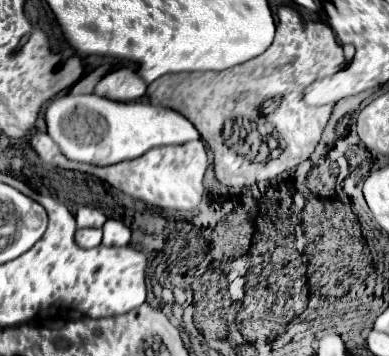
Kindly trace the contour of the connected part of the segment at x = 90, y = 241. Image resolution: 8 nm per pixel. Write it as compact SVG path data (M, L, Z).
M83 228L83 230L77 230L75 240L81 248L95 248L101 244L101 236L103 232L97 228Z

